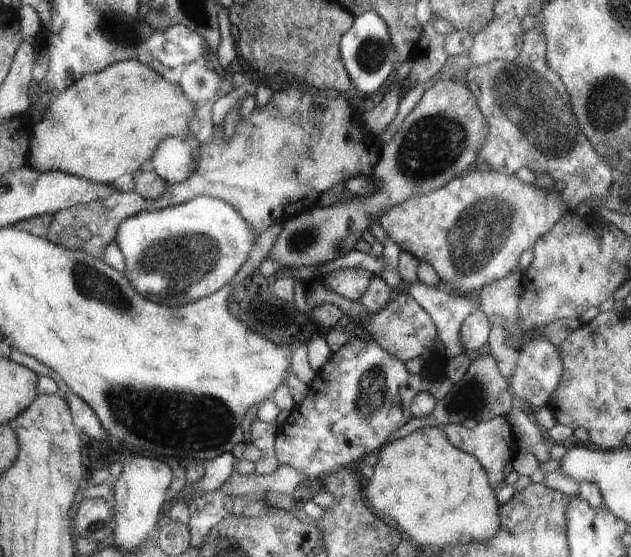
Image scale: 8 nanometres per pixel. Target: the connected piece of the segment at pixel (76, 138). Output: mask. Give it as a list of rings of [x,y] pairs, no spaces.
[[[117,62],[99,73],[87,74],[72,84],[59,92],[63,94],[67,90],[63,96],[57,98],[56,94],[45,99],[41,116],[31,120],[33,126],[27,166],[38,172],[63,172],[83,180],[109,184],[124,174],[134,176],[138,173],[155,154],[155,146],[159,146],[165,138],[190,138],[193,135],[191,122],[197,116],[197,106],[193,106],[193,102],[183,94],[183,88],[178,83],[167,82],[161,74],[141,62]]]

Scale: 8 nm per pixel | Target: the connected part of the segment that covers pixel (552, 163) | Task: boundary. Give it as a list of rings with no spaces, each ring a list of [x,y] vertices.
[[[537,27],[531,28],[531,30],[527,30],[524,32],[523,36],[521,36],[521,48],[519,48],[519,54],[515,56],[514,60],[505,61],[503,60],[493,60],[493,62],[489,62],[489,64],[483,64],[483,66],[473,66],[473,68],[467,68],[461,75],[460,78],[463,80],[467,89],[471,92],[471,95],[475,98],[475,104],[481,112],[481,116],[483,116],[483,120],[485,120],[485,124],[487,124],[487,136],[485,136],[485,140],[483,140],[483,144],[479,146],[479,150],[475,152],[475,161],[474,164],[482,164],[485,163],[489,166],[490,170],[500,174],[507,175],[515,175],[516,172],[521,168],[527,168],[534,174],[549,174],[553,181],[562,181],[566,184],[564,188],[564,195],[567,200],[567,204],[569,206],[573,206],[575,202],[579,202],[581,198],[585,197],[585,192],[588,194],[595,194],[597,198],[601,198],[601,196],[605,196],[607,194],[607,190],[611,189],[611,182],[613,182],[615,178],[615,171],[610,167],[607,167],[593,152],[589,142],[587,142],[587,138],[583,136],[583,132],[579,130],[579,124],[577,124],[575,120],[575,116],[571,114],[571,106],[569,106],[569,98],[568,92],[564,88],[563,84],[560,82],[557,74],[555,72],[551,72],[549,68],[547,68],[547,64],[545,64],[545,44],[543,42],[543,36],[541,36],[541,32],[537,30]]]

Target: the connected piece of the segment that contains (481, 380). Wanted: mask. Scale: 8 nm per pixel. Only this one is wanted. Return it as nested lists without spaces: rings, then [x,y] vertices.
[[[487,352],[479,354],[469,364],[463,378],[452,384],[449,391],[436,400],[435,406],[433,406],[433,410],[428,416],[422,418],[410,417],[403,426],[387,436],[387,441],[407,436],[407,434],[421,428],[441,428],[447,424],[461,424],[466,419],[474,419],[479,423],[497,416],[505,418],[507,412],[511,412],[511,400],[513,400],[512,395],[508,392],[507,384],[507,379],[499,374],[491,354],[487,354]]]

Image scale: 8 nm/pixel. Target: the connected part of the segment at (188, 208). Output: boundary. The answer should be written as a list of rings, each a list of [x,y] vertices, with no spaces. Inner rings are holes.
[[[209,196],[165,209],[143,211],[119,226],[115,242],[124,256],[124,273],[143,296],[167,304],[199,301],[222,290],[247,262],[257,232],[230,203]]]

